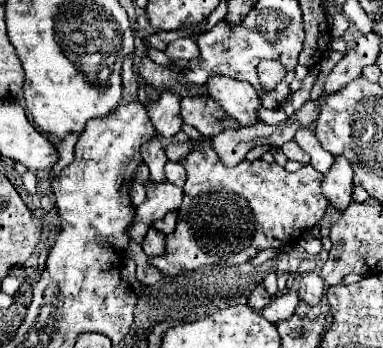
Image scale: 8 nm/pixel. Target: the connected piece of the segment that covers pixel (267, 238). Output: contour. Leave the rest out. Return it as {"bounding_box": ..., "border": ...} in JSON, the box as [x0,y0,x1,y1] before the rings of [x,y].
{"bounding_box":[150,140,328,276],"border":[[[206,140],[194,142],[194,148],[180,162],[188,176],[176,230],[166,234],[166,252],[150,258],[150,264],[164,276],[176,276],[184,270],[198,270],[218,262],[250,262],[266,248],[282,248],[296,242],[300,232],[320,222],[328,206],[320,190],[324,176],[310,164],[294,174],[264,160],[242,160],[228,168]]]}

